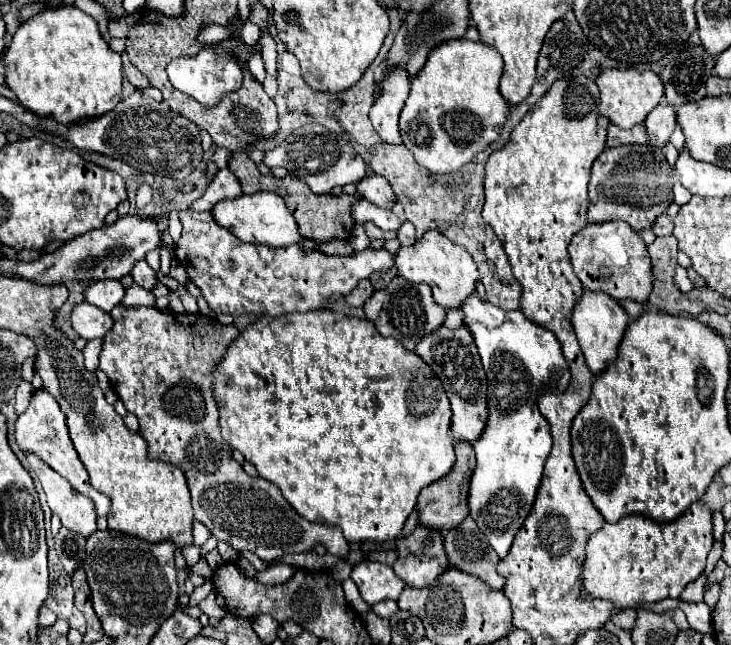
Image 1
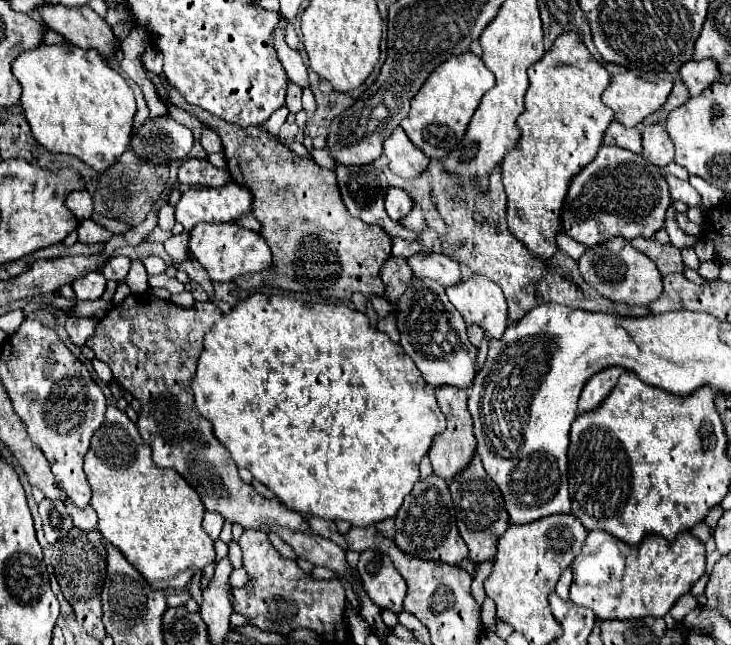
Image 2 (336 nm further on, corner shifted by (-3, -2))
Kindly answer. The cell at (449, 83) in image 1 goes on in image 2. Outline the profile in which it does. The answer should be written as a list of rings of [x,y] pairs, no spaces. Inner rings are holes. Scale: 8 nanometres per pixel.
[[[472,51],[450,57],[438,69],[434,69],[434,73],[430,73],[430,77],[424,81],[418,95],[414,95],[410,113],[402,119],[400,127],[406,131],[408,139],[418,149],[422,149],[430,159],[442,159],[464,137],[464,131],[482,95],[492,87],[494,75]]]

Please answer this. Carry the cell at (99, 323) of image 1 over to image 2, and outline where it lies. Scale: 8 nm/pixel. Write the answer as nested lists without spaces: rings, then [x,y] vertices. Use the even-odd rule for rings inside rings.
[[[70,317],[66,319],[64,327],[66,327],[66,333],[70,337],[70,341],[76,345],[76,347],[82,347],[86,343],[86,339],[90,335],[94,335],[94,329],[96,329],[96,319],[90,319],[90,317]]]

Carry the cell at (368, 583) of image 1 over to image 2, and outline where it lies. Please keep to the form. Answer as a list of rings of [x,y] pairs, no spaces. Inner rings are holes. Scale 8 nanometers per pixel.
[[[364,551],[358,561],[358,573],[368,597],[382,609],[394,613],[402,611],[402,601],[406,595],[406,581],[392,565],[390,557],[382,551]]]

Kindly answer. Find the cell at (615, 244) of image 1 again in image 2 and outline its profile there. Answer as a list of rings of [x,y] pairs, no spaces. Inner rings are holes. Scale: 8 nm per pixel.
[[[610,239],[602,245],[594,245],[586,249],[582,259],[578,261],[580,273],[586,283],[590,283],[600,295],[608,297],[614,303],[628,305],[650,305],[654,297],[662,293],[662,275],[656,269],[654,261],[650,261],[644,253],[634,249],[626,239]]]

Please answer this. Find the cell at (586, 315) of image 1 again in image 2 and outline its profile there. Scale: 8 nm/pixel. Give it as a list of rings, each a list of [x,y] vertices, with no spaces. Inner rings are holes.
[[[608,367],[604,371],[596,373],[582,389],[582,395],[578,401],[578,411],[588,413],[588,411],[596,409],[610,395],[610,391],[614,389],[622,371],[624,371],[622,367]]]

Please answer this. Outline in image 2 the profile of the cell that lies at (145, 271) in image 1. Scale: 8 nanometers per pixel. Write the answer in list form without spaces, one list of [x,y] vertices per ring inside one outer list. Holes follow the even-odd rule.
[[[110,257],[110,261],[102,269],[102,275],[112,281],[124,281],[128,275],[128,269],[130,269],[128,257]]]

